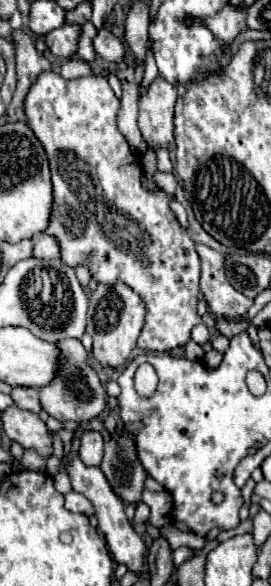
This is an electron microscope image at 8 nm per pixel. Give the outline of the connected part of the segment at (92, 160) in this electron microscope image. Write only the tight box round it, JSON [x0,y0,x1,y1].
[24,72,202,352]

